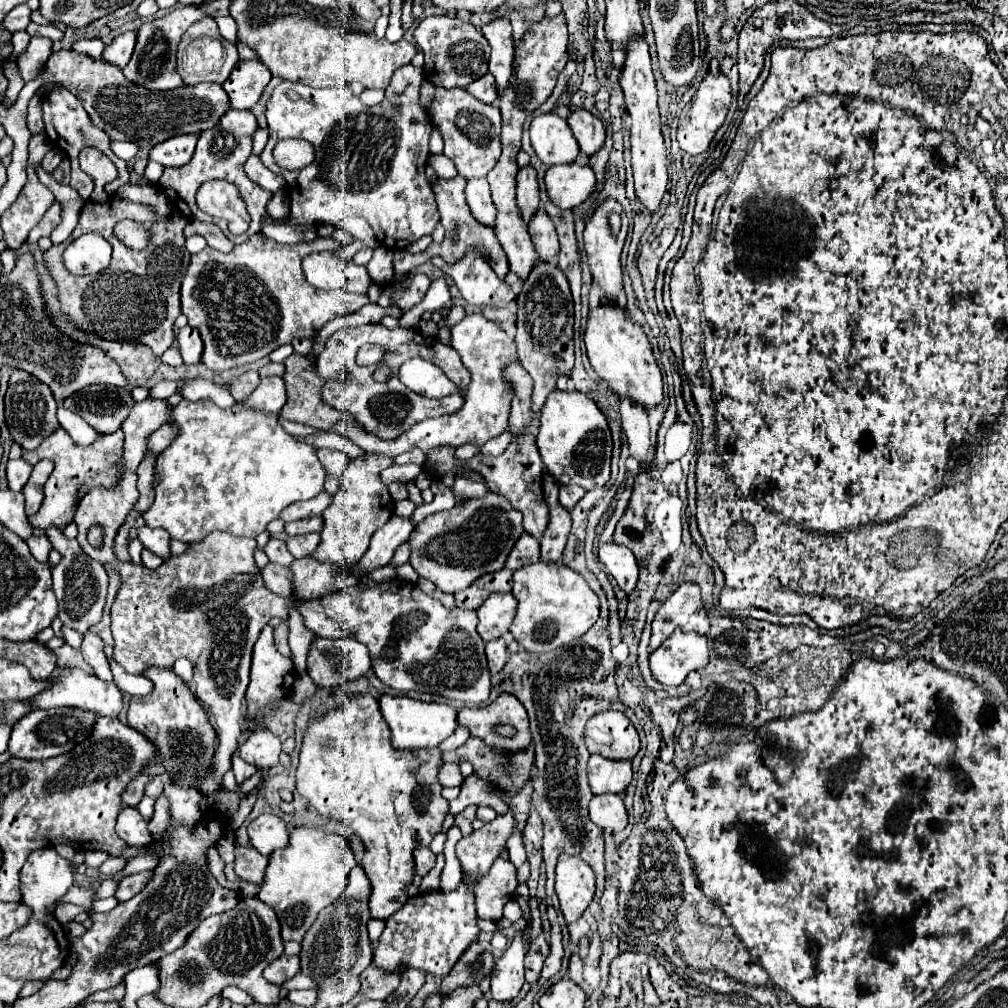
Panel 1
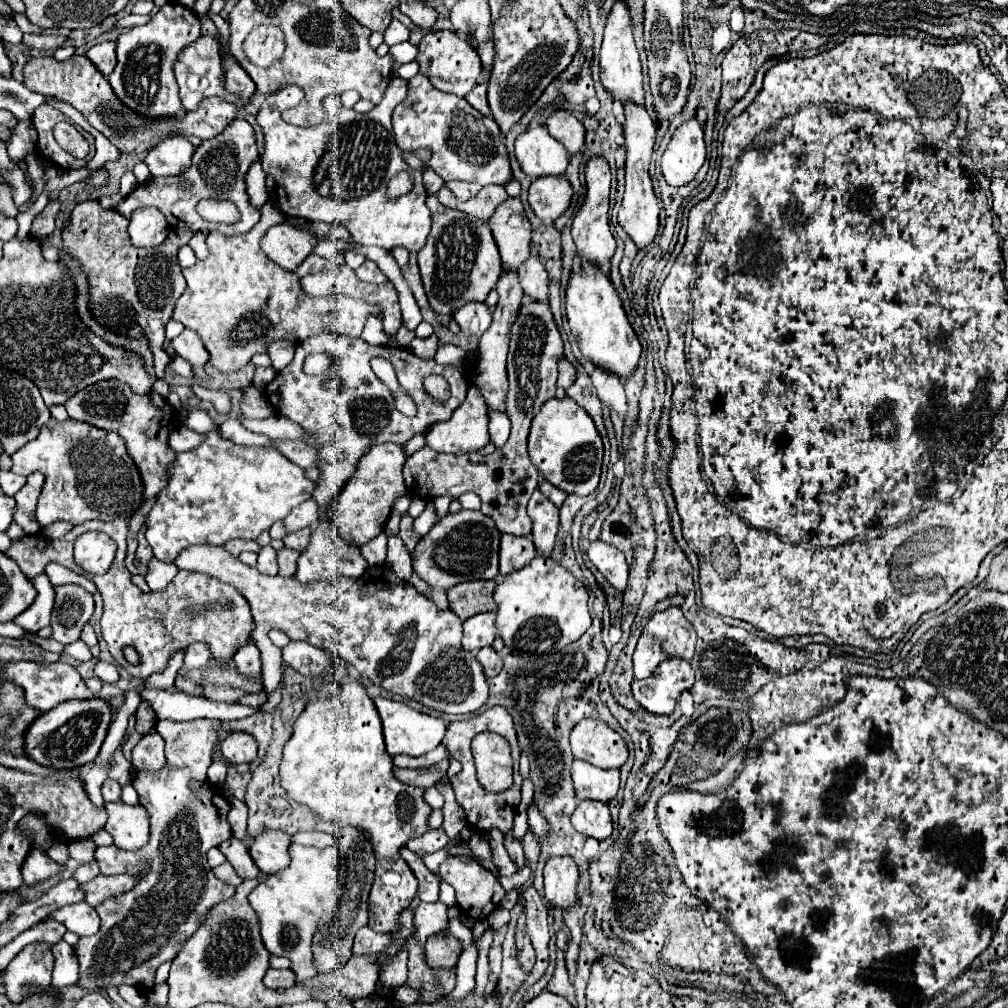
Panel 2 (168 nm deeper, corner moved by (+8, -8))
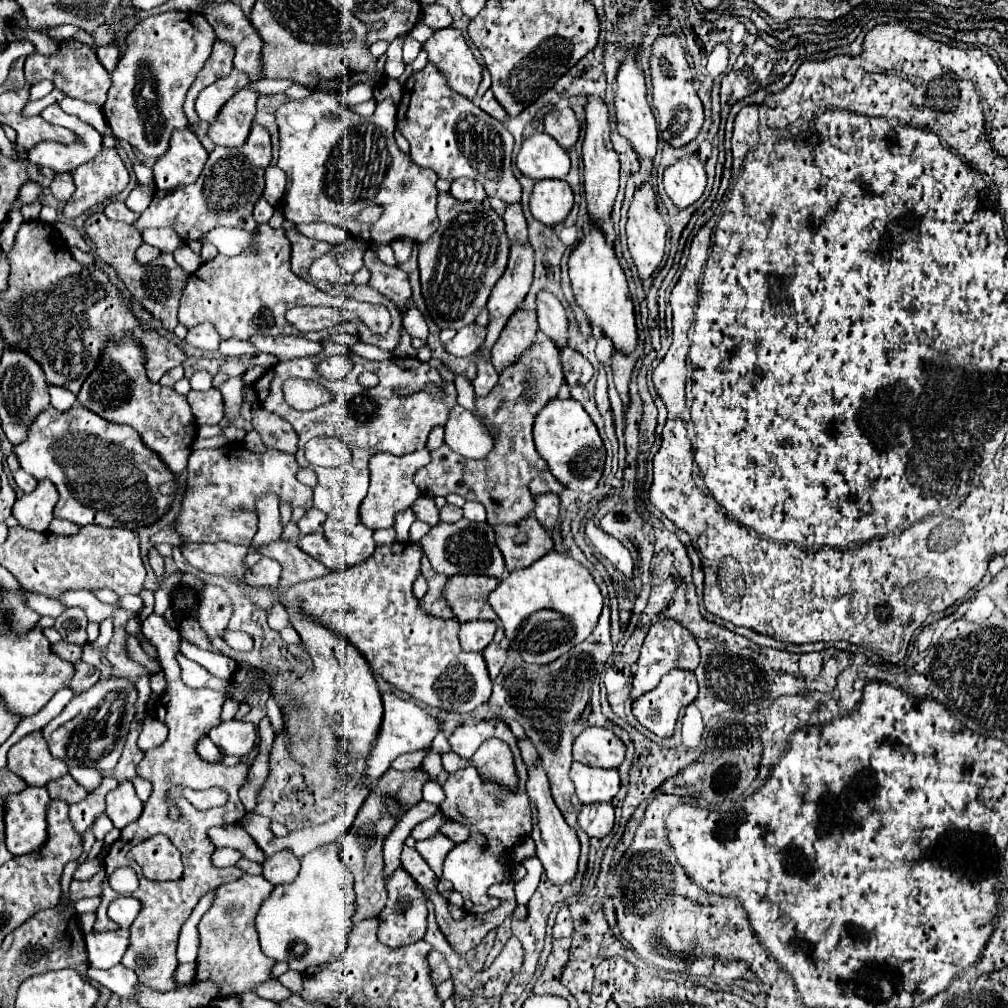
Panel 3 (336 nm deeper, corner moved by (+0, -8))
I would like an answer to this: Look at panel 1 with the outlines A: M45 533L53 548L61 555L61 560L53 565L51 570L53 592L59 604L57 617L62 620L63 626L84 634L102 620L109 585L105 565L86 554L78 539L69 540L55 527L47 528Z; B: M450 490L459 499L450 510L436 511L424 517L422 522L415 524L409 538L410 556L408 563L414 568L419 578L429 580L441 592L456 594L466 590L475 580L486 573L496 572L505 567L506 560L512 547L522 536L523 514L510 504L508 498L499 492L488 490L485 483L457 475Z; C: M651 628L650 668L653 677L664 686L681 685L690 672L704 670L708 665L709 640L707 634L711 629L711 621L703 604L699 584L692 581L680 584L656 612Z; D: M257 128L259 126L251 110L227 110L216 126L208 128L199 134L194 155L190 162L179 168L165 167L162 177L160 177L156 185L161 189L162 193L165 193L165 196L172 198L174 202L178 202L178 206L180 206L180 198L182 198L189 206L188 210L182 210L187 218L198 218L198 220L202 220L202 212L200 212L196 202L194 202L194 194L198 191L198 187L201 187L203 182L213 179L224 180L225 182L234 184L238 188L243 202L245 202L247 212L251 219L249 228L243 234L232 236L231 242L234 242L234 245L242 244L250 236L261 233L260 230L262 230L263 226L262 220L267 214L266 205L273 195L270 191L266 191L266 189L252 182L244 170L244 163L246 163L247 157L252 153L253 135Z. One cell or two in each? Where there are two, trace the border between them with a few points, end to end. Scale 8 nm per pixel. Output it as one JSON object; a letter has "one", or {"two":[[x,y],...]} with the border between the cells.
{"A":"one","B":{"two":[[489,491],[479,497],[459,499]]},"C":{"two":[[706,635],[698,631],[683,630],[677,627],[660,645],[651,651]]},"D":"one"}

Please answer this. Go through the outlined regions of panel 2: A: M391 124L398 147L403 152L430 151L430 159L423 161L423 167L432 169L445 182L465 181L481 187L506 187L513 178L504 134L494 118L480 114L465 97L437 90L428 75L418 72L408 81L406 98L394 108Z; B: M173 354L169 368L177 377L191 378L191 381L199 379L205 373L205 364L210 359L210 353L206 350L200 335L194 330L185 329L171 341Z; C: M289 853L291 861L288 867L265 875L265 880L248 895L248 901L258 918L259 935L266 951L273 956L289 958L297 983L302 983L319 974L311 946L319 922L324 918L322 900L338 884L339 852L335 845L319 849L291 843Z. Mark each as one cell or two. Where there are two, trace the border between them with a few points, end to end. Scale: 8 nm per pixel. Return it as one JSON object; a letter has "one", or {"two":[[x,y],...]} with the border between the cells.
{"A":"one","B":{"two":[[174,355],[180,355],[190,364],[196,378]]},"C":"one"}

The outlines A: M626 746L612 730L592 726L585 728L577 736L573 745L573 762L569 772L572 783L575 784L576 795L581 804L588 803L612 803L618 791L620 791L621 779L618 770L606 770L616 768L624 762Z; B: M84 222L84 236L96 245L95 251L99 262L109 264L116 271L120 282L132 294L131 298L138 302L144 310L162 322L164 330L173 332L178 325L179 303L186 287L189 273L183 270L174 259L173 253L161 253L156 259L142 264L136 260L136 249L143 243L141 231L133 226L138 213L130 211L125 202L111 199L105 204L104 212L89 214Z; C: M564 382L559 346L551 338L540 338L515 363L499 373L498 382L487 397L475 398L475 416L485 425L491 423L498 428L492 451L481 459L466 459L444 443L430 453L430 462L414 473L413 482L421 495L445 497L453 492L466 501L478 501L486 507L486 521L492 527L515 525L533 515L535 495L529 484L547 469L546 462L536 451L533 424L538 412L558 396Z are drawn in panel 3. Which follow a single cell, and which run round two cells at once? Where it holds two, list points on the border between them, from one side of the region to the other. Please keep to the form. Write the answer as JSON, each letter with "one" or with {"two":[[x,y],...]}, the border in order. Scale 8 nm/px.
{"A":{"two":[[573,761],[576,760],[588,765],[606,768]]},"B":{"two":[[102,213],[111,219],[132,224]]},"C":"one"}

